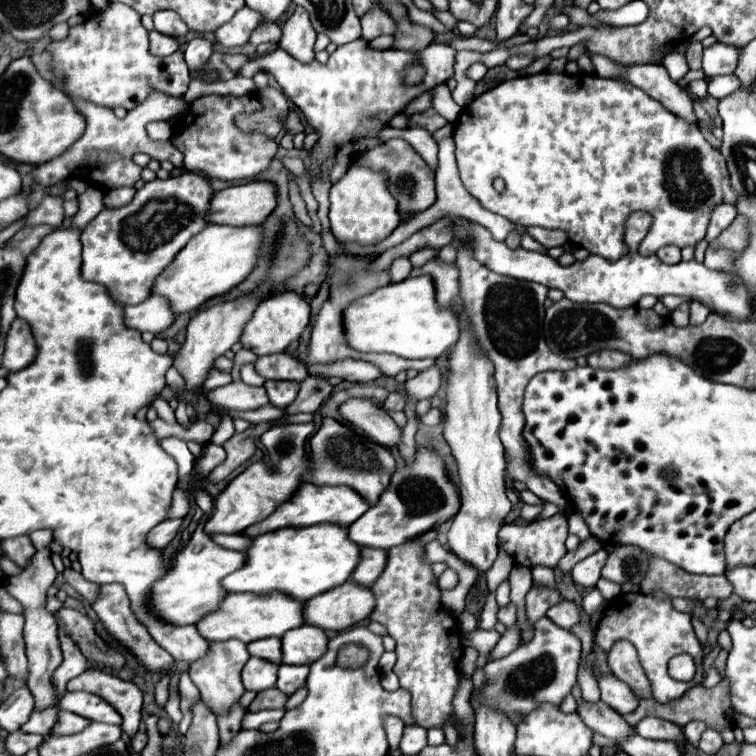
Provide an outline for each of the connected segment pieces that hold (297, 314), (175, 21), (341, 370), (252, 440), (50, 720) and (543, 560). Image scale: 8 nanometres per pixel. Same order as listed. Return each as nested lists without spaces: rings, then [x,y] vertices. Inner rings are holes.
[[[278,290],[258,304],[252,318],[246,322],[246,326],[242,330],[240,344],[258,356],[284,352],[290,342],[300,338],[300,334],[308,322],[310,322],[310,306],[304,300],[304,296],[294,290]]]
[[[160,10],[154,14],[154,28],[168,36],[184,36],[188,32],[188,26],[182,22],[182,18],[172,10]]]
[[[340,360],[334,362],[332,366],[308,366],[308,372],[318,372],[322,376],[338,376],[342,380],[348,382],[374,382],[376,378],[382,376],[382,370],[378,366],[372,366],[370,362],[362,362],[362,360]]]
[[[262,422],[262,424],[252,424],[248,430],[240,432],[240,434],[234,434],[230,440],[226,440],[222,446],[226,450],[226,460],[216,466],[212,472],[210,472],[210,482],[218,482],[222,478],[226,478],[232,470],[236,470],[240,464],[244,464],[246,460],[250,460],[256,452],[256,440],[268,430],[272,428],[270,422]]]
[[[46,708],[42,712],[32,712],[30,720],[22,726],[22,730],[30,732],[30,734],[44,734],[44,736],[48,736],[48,732],[52,730],[52,726],[56,722],[56,714],[58,714],[56,708]]]
[[[562,512],[554,514],[552,518],[544,518],[544,520],[534,520],[523,525],[504,524],[498,538],[502,542],[502,548],[514,558],[514,562],[522,564],[522,566],[556,566],[560,562],[560,558],[566,554],[566,546],[564,540],[568,536],[568,524],[566,524],[566,516]]]

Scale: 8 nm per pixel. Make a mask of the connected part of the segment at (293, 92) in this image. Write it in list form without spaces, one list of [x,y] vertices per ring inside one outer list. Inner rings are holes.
[[[358,38],[354,42],[338,46],[330,54],[326,64],[320,64],[316,60],[304,64],[292,58],[282,48],[278,48],[266,56],[260,56],[244,64],[238,74],[252,78],[256,72],[270,72],[284,90],[286,98],[290,98],[302,110],[308,124],[314,126],[314,130],[320,134],[316,148],[310,150],[310,160],[312,160],[310,172],[314,176],[318,174],[318,162],[328,152],[332,152],[334,148],[338,148],[348,140],[374,136],[382,126],[388,124],[388,120],[394,114],[402,112],[412,98],[420,96],[422,92],[430,90],[440,82],[446,82],[454,74],[454,58],[456,58],[456,50],[450,44],[432,42],[418,56],[422,66],[426,68],[424,82],[420,86],[404,86],[402,84],[404,66],[416,60],[416,56],[396,50],[382,50],[382,52],[370,50],[366,40]]]

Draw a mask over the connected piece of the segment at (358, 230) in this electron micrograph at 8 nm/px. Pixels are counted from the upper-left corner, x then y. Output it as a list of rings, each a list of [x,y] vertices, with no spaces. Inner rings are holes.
[[[352,164],[348,172],[330,188],[330,228],[334,238],[340,244],[356,242],[360,246],[374,246],[388,238],[392,230],[400,224],[400,216],[396,210],[396,200],[388,194],[386,176]]]

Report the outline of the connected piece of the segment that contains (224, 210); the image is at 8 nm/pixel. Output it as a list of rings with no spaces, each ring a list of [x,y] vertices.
[[[248,182],[216,192],[204,218],[208,224],[220,226],[256,226],[274,208],[276,188],[270,182]]]

